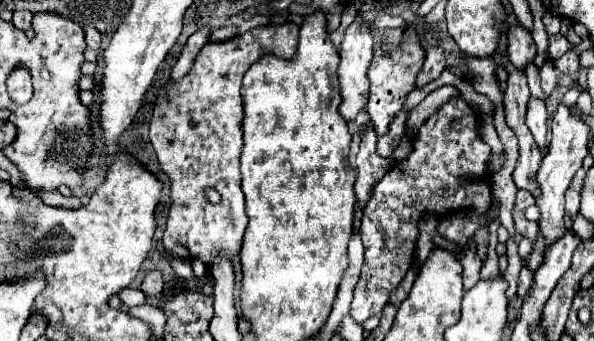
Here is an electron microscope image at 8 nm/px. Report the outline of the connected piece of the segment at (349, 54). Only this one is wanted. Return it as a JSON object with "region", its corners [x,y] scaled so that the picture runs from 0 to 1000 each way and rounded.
{"region":[[[603,47],[579,94],[572,129],[572,334],[582,352],[596,352],[599,334],[616,311],[620,293],[620,229],[616,205],[626,176],[626,106],[623,76]]]}

